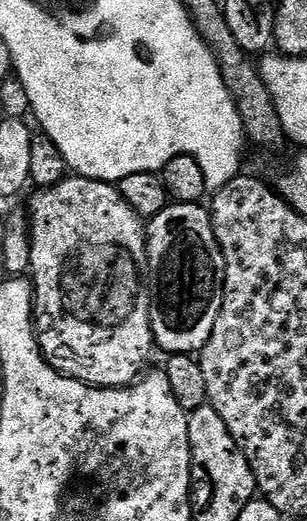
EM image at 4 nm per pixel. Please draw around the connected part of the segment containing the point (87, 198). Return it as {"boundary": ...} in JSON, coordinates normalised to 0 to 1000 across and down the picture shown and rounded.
{"boundary":[[[261,336],[215,340],[199,351],[173,359],[147,359],[114,369],[98,395],[98,426],[104,430],[104,468],[98,470],[98,534],[111,560],[111,626],[117,651],[130,656],[130,674],[143,689],[179,712],[218,720],[225,727],[248,727],[261,735],[283,735],[290,743],[423,743],[446,727],[472,718],[485,702],[482,687],[502,676],[495,647],[495,601],[502,574],[489,564],[485,545],[476,541],[476,514],[482,488],[476,486],[472,422],[456,418],[423,393],[391,376],[388,365],[368,353],[336,351],[316,344],[270,344]]]}

